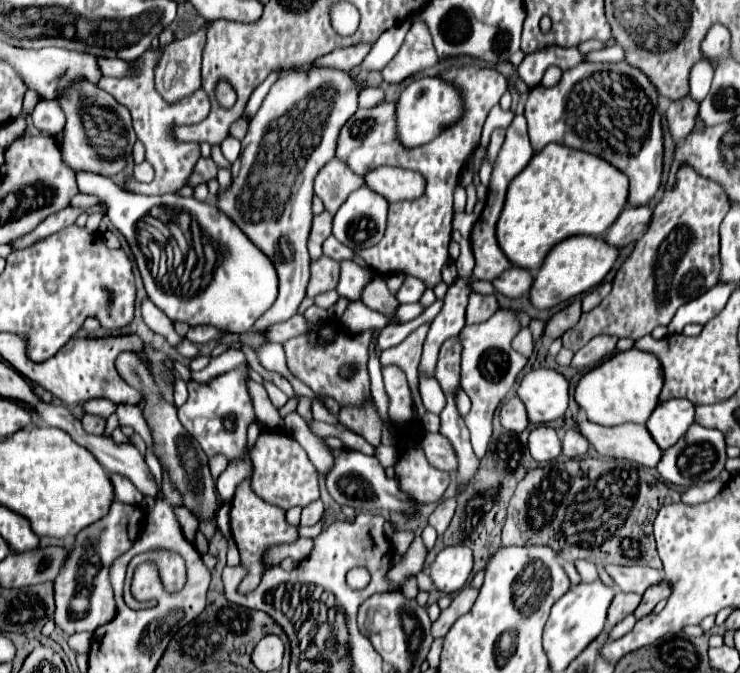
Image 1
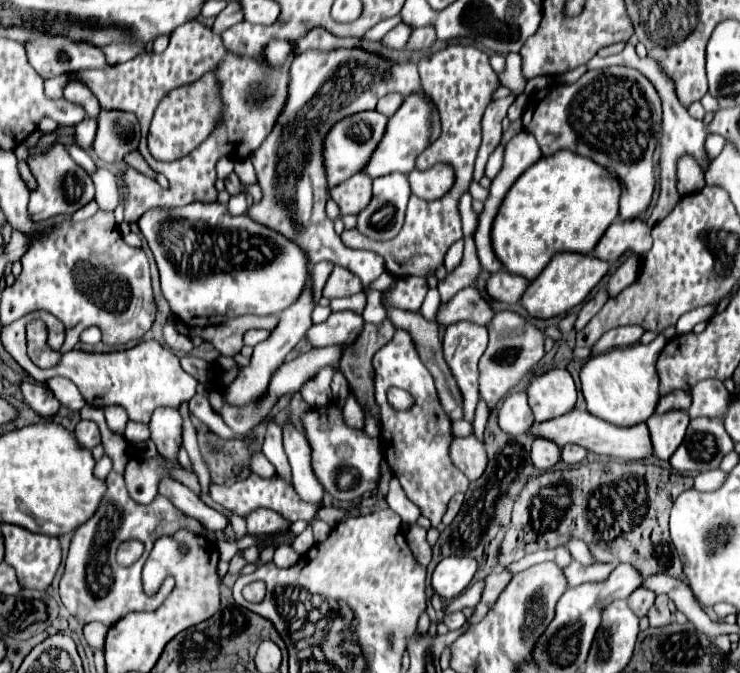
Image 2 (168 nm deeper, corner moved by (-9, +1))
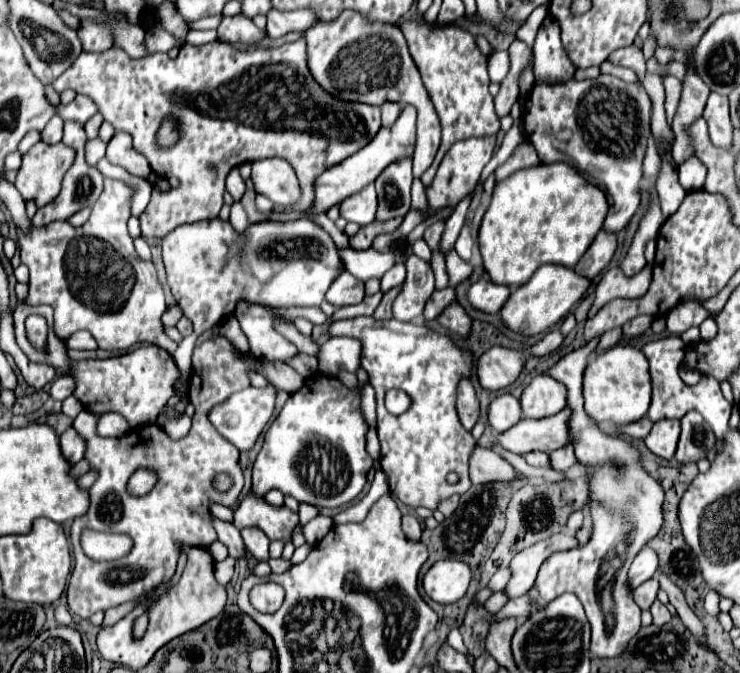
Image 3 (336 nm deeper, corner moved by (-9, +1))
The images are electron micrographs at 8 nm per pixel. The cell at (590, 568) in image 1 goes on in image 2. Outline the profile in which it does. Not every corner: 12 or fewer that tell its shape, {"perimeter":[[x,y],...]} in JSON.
{"perimeter":[[581,540],[569,542],[573,560],[589,566],[595,562],[589,546]]}

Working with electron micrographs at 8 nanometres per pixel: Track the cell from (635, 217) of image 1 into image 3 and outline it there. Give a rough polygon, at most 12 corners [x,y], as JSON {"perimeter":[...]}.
{"perimeter":[[601,230],[573,270],[593,280],[609,264],[617,236]]}

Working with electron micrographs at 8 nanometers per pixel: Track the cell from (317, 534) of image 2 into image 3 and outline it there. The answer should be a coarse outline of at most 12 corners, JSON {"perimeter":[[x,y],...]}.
{"perimeter":[[311,504],[299,506],[299,524],[305,526],[319,510]]}

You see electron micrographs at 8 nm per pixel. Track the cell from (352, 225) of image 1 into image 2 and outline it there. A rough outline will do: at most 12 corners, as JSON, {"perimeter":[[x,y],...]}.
{"perimeter":[[401,172],[373,180],[357,230],[391,240],[403,226],[409,182]]}

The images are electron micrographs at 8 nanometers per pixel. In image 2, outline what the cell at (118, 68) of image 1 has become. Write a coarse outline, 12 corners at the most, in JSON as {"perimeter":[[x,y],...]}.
{"perimeter":[[45,36],[25,44],[41,78],[105,70],[101,48]]}

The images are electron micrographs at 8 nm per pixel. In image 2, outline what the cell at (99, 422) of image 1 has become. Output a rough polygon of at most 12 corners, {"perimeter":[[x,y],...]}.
{"perimeter":[[81,420],[75,438],[85,448],[101,444],[95,422]]}

